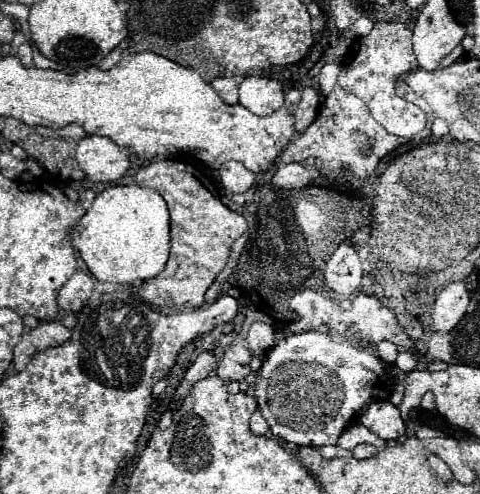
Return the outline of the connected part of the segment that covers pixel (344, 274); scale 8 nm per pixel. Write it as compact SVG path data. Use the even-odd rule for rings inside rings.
M341 244L325 264L323 276L325 284L333 292L351 300L357 294L357 288L363 280L363 266L355 248L349 244Z

